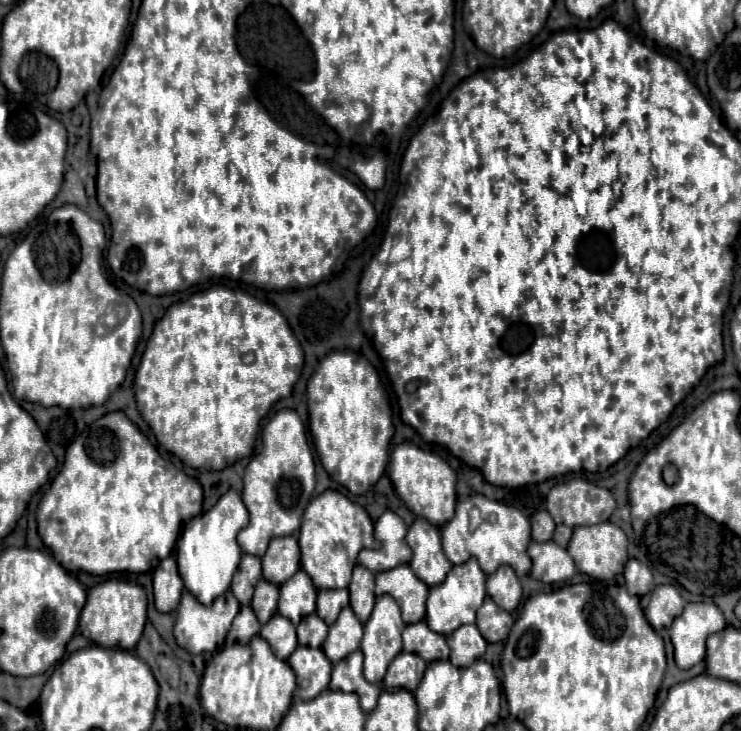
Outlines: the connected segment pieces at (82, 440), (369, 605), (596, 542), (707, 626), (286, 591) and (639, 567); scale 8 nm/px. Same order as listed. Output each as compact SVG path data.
M109 412L103 418L95 420L91 426L87 426L67 448L65 452L65 464L61 468L61 472L55 476L55 480L51 482L49 492L43 496L43 500L39 502L37 508L37 530L41 540L45 536L45 546L53 552L55 560L69 572L89 572L89 574L111 574L111 572L133 572L133 574L141 574L141 572L153 572L155 566L159 566L159 562L167 556L171 556L175 542L179 538L181 532L181 524L185 524L187 520L191 520L193 516L201 514L201 504L203 504L203 488L195 478L189 478L185 472L177 470L171 462L163 460L159 456L159 452L155 450L155 446L147 440L145 434L141 434L141 430L123 414L123 412Z
M357 564L349 584L351 608L361 622L367 622L375 604L375 574L365 566Z
M603 522L603 524L593 524L593 526L577 526L573 530L567 552L575 560L575 566L579 572L583 572L595 580L611 580L613 576L623 572L623 566L627 562L627 536L613 522Z
M691 602L671 624L671 642L675 646L675 662L687 670L705 658L705 640L709 634L723 630L725 618L713 602Z
M297 570L283 586L279 596L279 614L289 618L295 626L307 616L315 612L317 588L311 578L303 570Z
M631 558L627 562L627 566L625 566L625 582L627 582L627 590L631 594L637 594L637 596L643 596L643 594L653 590L651 570L643 562L639 562L635 558Z

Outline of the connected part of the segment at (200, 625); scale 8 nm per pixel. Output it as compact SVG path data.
M229 590L223 596L219 596L211 606L203 606L201 602L197 602L197 598L191 592L183 592L173 628L175 640L181 648L185 648L191 654L203 654L203 652L213 654L215 650L219 650L219 646L223 646L227 630L237 612L239 612L239 602L235 602L235 596Z

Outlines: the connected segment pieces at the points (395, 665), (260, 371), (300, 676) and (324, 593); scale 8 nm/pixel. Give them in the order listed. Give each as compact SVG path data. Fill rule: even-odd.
M403 650L391 662L391 666L383 678L383 686L387 690L395 690L395 686L403 686L403 690L413 692L417 688L417 684L421 682L425 668L427 668L427 662L423 662L423 658Z
M224 286L210 287L207 290L196 291L191 298L187 298L183 302L177 302L177 304L169 306L169 310L165 312L165 316L155 324L153 334L147 340L147 348L145 348L145 352L141 356L139 368L135 372L133 390L135 390L135 400L137 400L139 414L151 426L151 430L155 432L157 442L167 452L175 454L185 466L191 466L191 468L199 468L199 470L223 470L223 468L231 466L235 460L245 458L245 456L249 456L253 452L261 418L269 412L269 408L279 398L285 398L285 396L291 394L291 390L293 390L293 386L295 386L295 382L297 382L297 378L301 374L301 368L303 368L303 350L301 350L297 338L293 336L291 328L287 326L287 320L283 318L283 314L279 314L279 310L273 304L261 302L261 300L249 296L243 290L231 290L231 288Z
M297 646L287 662L297 674L297 698L315 698L315 694L323 692L329 686L331 662L321 648Z
M347 588L337 590L319 590L319 602L317 602L317 614L331 626L343 606L349 606L349 594Z

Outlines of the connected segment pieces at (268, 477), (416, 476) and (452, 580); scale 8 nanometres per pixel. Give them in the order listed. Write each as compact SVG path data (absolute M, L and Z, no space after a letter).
M279 410L261 430L261 442L263 442L263 450L245 466L245 474L243 474L243 504L249 510L249 524L239 532L237 542L241 546L243 552L247 554L255 554L255 556L263 556L267 550L267 544L271 538L275 536L289 536L297 532L301 525L301 514L307 508L307 502L313 494L315 488L315 462L313 462L313 454L311 448L307 444L306 427L303 424L299 414L295 410Z
M403 442L391 452L387 474L395 486L397 496L405 502L405 506L413 514L423 516L429 522L435 522L435 526L441 526L453 518L455 498L457 498L455 496L457 476L441 456L433 452L425 452L411 442Z
M469 558L467 562L453 566L451 572L447 574L445 582L441 582L439 586L433 586L429 590L427 616L425 616L427 626L431 630L447 636L453 630L457 630L459 626L463 626L467 622L475 622L475 612L485 598L485 580L487 580L487 574L479 568L475 558Z

